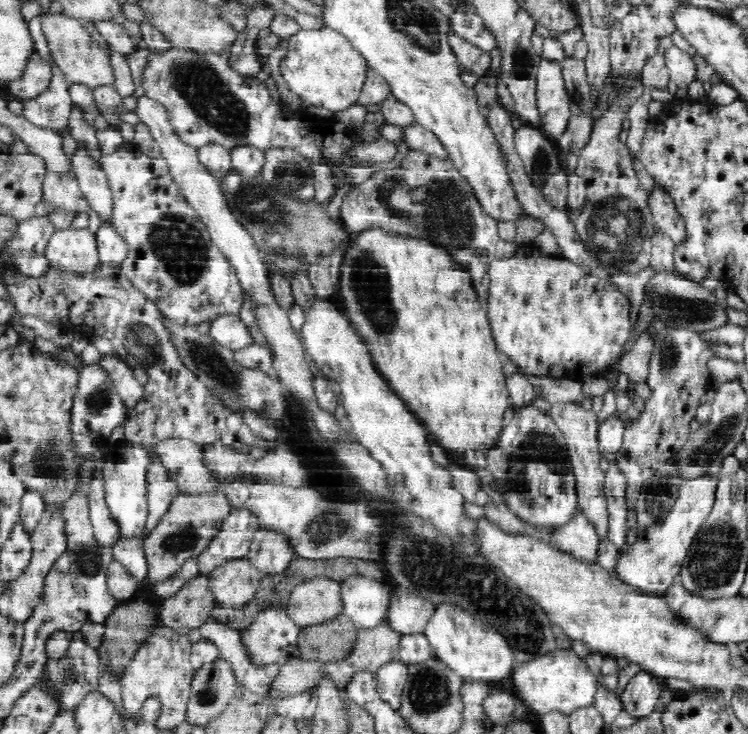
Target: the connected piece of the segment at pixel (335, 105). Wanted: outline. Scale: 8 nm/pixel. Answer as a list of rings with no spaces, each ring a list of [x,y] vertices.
[[[324,26],[318,30],[302,29],[288,38],[287,49],[279,69],[289,89],[307,104],[337,112],[358,103],[370,68],[341,32]]]

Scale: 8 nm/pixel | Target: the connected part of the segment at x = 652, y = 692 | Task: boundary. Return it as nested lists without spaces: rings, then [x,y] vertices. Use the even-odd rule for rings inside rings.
[[[641,670],[620,692],[623,709],[636,718],[651,714],[660,700],[662,682],[658,677]]]

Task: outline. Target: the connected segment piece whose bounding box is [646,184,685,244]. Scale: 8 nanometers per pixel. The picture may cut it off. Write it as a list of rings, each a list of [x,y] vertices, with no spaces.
[[[655,184],[646,194],[648,209],[652,214],[655,227],[668,233],[675,244],[685,238],[684,222],[677,212],[672,195],[663,186]]]

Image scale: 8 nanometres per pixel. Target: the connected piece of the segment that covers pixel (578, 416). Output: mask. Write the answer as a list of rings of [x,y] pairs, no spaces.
[[[556,403],[551,406],[548,414],[554,419],[554,424],[562,431],[565,438],[569,463],[577,482],[577,495],[579,498],[579,509],[594,529],[601,541],[611,541],[610,515],[605,492],[605,473],[600,469],[599,448],[599,426],[596,423],[597,415],[591,410],[582,408],[582,404]]]

